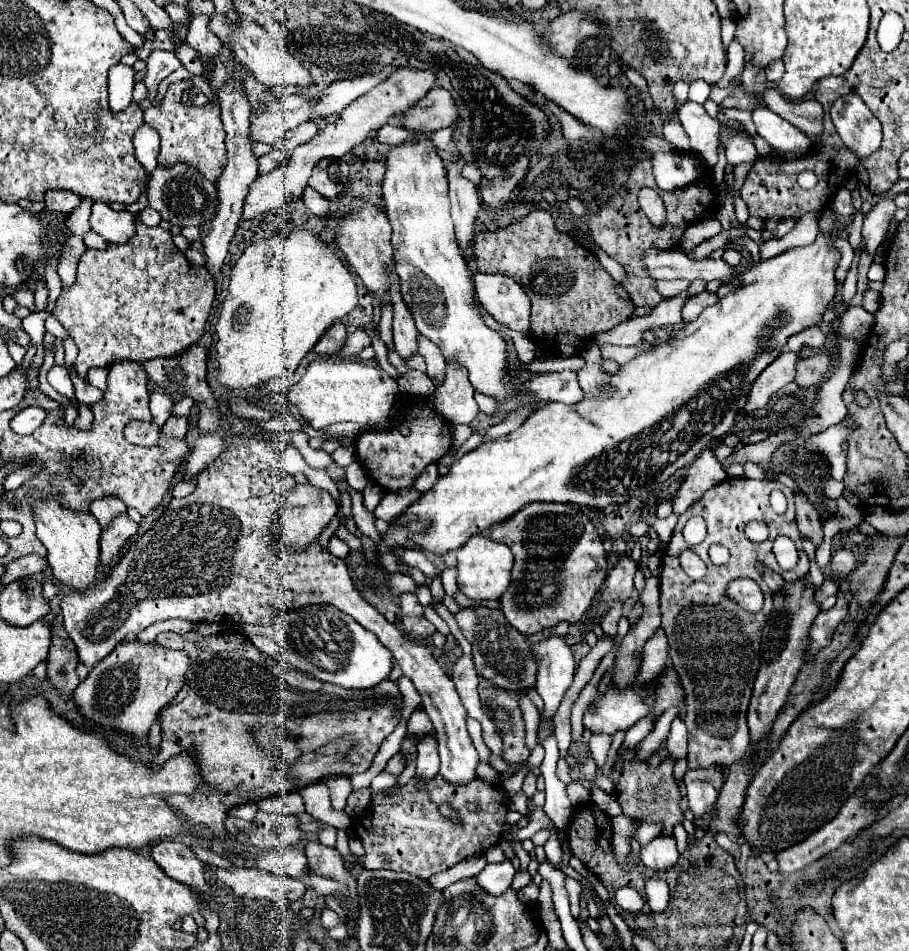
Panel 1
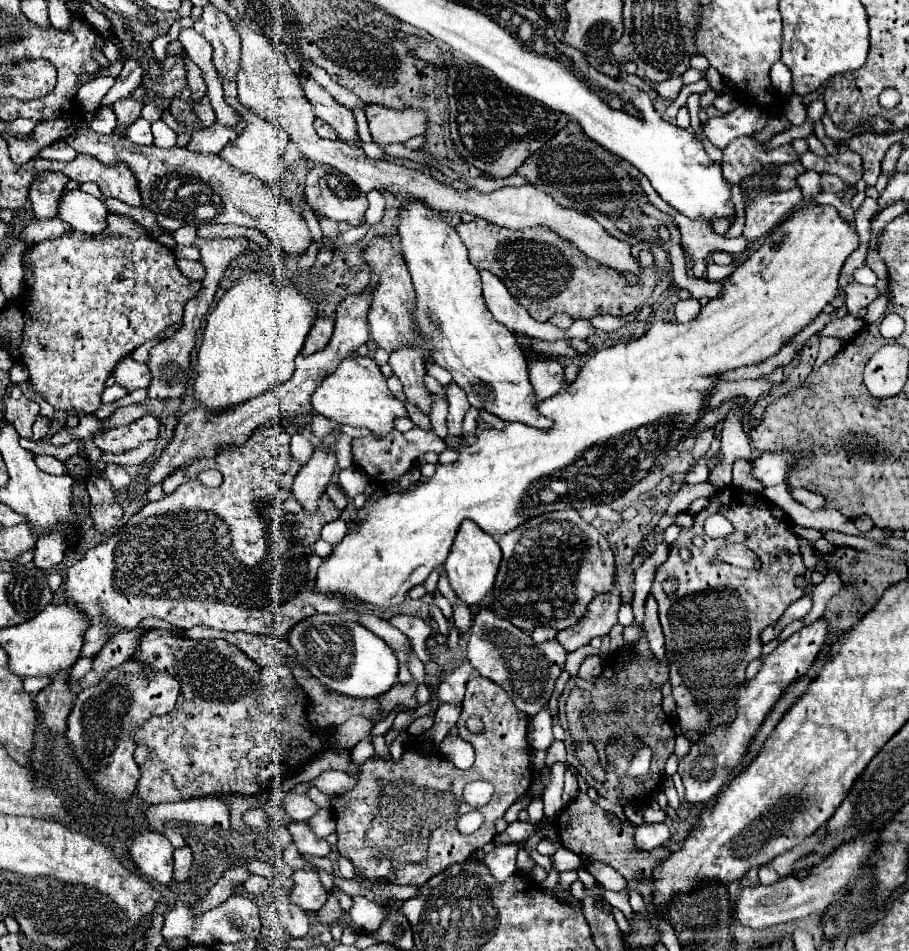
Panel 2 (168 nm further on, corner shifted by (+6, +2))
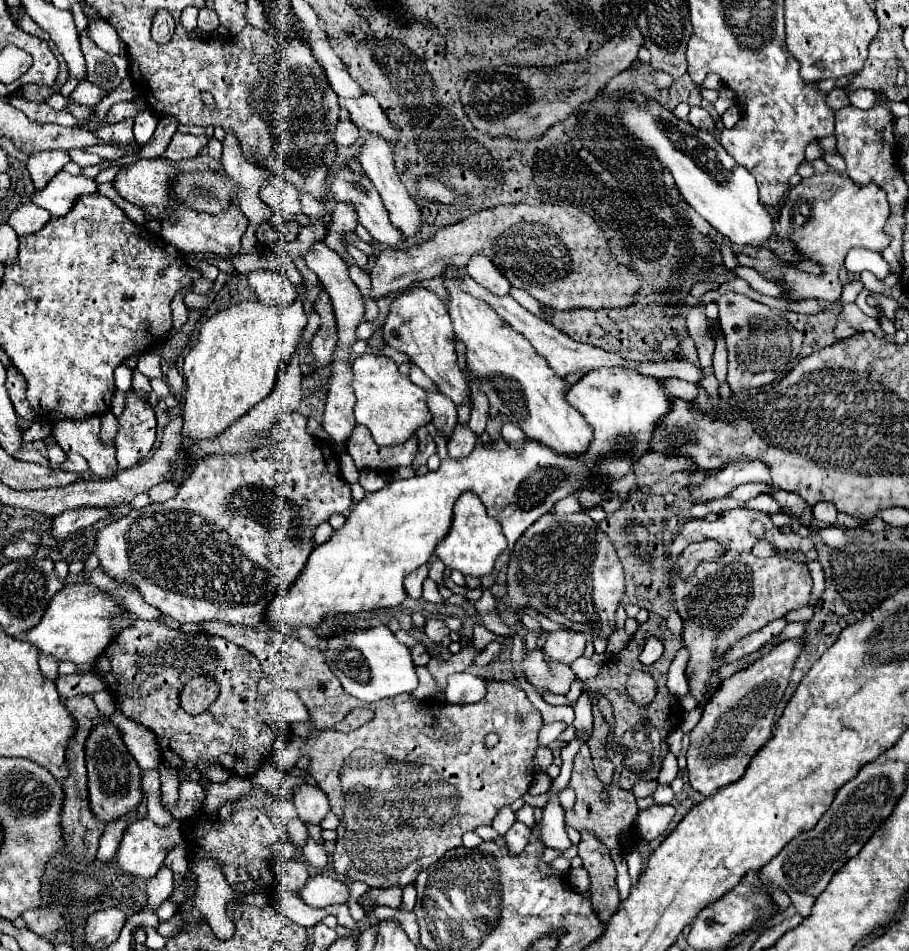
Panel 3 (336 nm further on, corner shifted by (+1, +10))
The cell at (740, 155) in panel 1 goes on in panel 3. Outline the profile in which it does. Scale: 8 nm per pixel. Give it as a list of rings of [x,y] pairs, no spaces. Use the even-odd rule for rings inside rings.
[[[733,104],[723,116],[721,116],[721,120],[723,120],[723,124],[725,124],[725,128],[733,128],[739,120],[741,120],[741,106],[739,104]]]

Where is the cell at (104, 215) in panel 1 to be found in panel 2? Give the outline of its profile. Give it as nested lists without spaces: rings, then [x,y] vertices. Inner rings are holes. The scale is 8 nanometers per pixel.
[[[66,190],[60,196],[56,218],[72,230],[96,236],[106,228],[106,214],[108,210],[102,200],[82,190]]]

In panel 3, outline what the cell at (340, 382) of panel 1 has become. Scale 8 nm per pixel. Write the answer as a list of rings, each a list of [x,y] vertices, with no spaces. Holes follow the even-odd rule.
[[[363,354],[357,356],[351,364],[353,370],[353,392],[357,398],[355,420],[371,430],[377,444],[401,444],[405,442],[419,426],[431,420],[431,414],[425,406],[425,390],[415,386],[407,376],[401,376],[397,364],[383,354]]]

